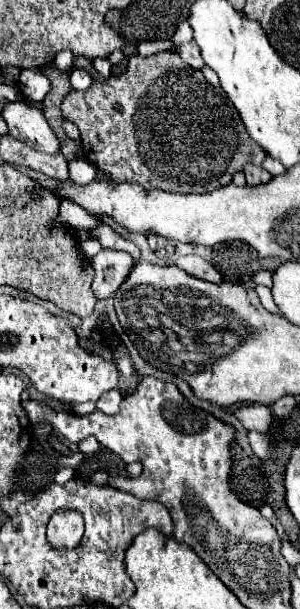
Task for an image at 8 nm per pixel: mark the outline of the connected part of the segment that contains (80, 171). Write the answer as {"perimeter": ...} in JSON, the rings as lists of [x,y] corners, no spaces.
{"perimeter":[[[75,159],[75,161],[69,161],[69,181],[73,183],[91,183],[95,179],[95,173],[97,169],[87,161],[87,159]]]}

